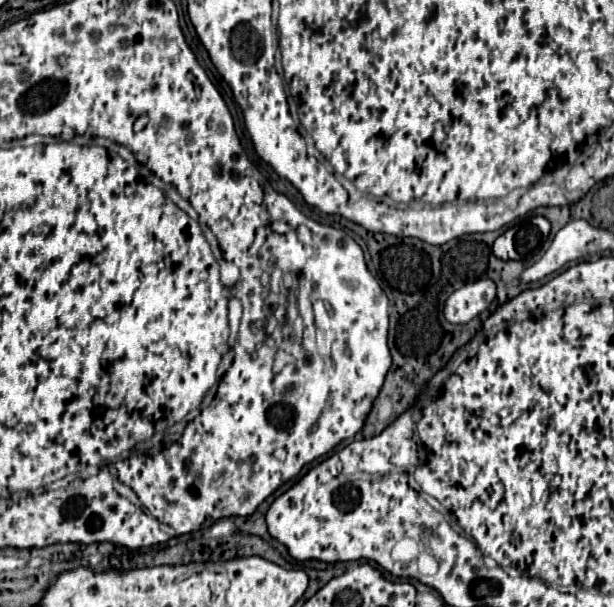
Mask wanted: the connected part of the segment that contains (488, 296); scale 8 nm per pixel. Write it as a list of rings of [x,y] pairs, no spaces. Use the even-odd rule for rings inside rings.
[[[480,278],[456,290],[448,298],[444,306],[444,316],[452,324],[466,324],[474,320],[478,314],[482,314],[492,304],[494,298],[496,298],[496,284],[489,278]]]

